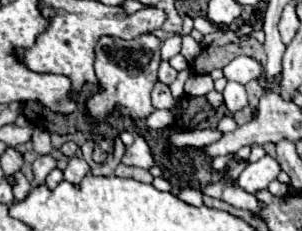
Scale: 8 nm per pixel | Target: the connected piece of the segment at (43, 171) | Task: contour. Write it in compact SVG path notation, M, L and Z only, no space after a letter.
M39 156L39 158L33 162L33 174L35 174L35 178L33 178L33 182L31 182L31 187L43 186L47 174L55 168L55 164L57 164L55 158L51 158L51 156Z

